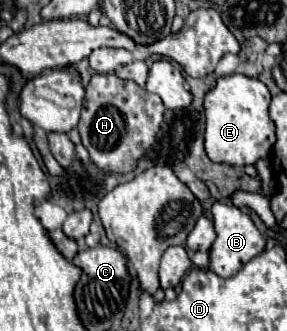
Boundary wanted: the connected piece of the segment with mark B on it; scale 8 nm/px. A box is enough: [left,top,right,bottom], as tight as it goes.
[210,201,266,277]

